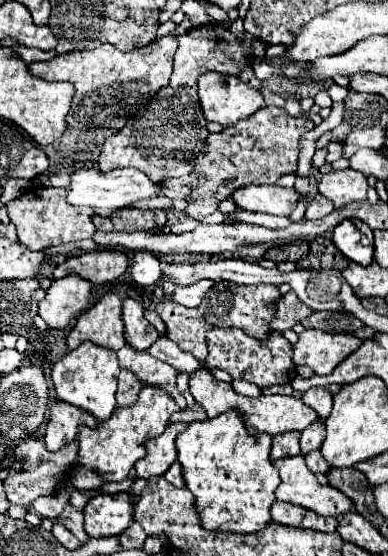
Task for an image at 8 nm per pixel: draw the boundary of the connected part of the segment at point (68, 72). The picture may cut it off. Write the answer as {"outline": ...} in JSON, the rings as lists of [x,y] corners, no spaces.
{"outline":[[[163,36],[143,48],[133,48],[131,52],[121,52],[113,44],[101,44],[95,50],[81,50],[55,56],[49,62],[29,64],[31,74],[45,80],[67,80],[75,86],[75,98],[71,112],[67,114],[67,124],[75,132],[89,128],[111,128],[121,130],[125,122],[137,114],[149,98],[153,98],[171,78],[171,60],[177,48],[177,36]]]}

